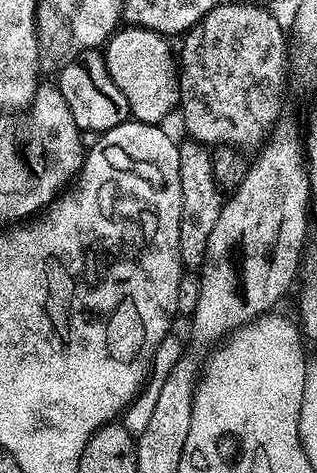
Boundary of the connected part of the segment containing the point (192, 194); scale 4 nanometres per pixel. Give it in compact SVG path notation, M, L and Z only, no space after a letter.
M195 141L187 142L179 144L182 217L180 218L178 245L180 246L181 264L188 269L199 269L204 266L210 233L214 233L214 225L218 225L222 206L222 191L216 186L209 148Z

